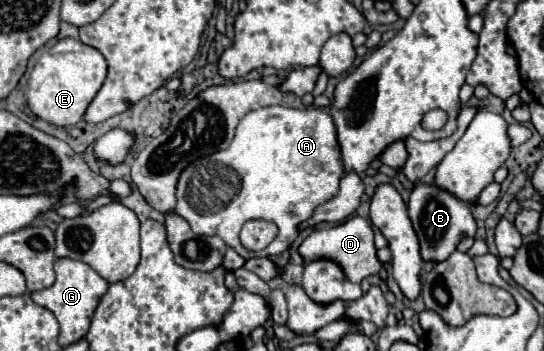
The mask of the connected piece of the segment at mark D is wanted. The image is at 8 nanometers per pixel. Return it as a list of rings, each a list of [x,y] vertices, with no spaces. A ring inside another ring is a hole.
[[[352,216],[344,224],[338,224],[334,228],[322,228],[314,230],[298,248],[300,256],[304,262],[314,262],[314,260],[332,260],[338,262],[340,268],[344,270],[346,278],[350,282],[362,282],[364,278],[378,274],[380,272],[380,260],[376,258],[376,248],[374,248],[374,232],[368,220],[360,216]]]

